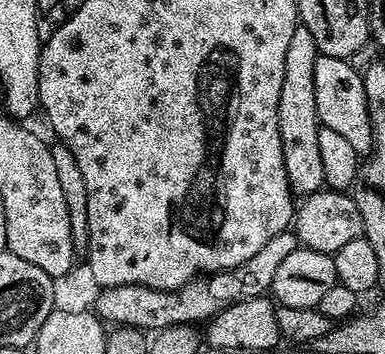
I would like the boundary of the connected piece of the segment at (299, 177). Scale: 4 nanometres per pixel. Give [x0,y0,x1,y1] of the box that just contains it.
[280,23,324,195]

